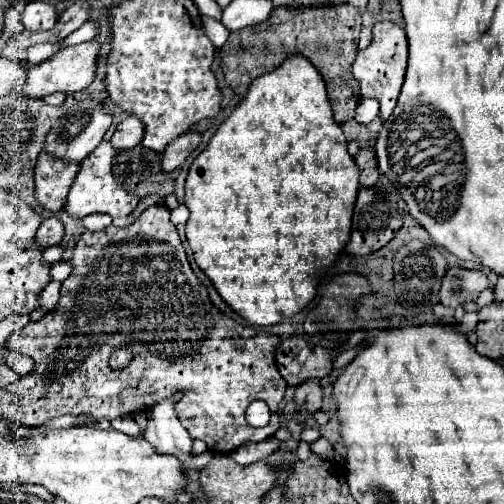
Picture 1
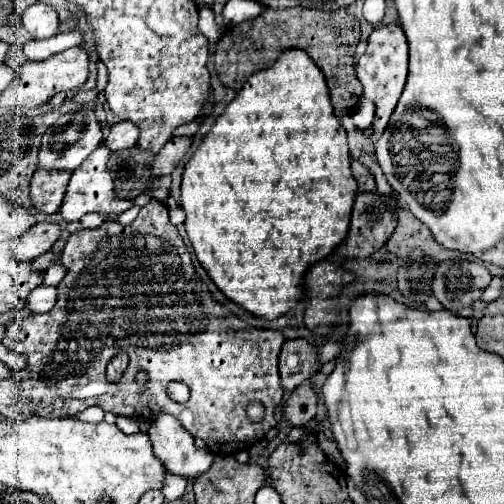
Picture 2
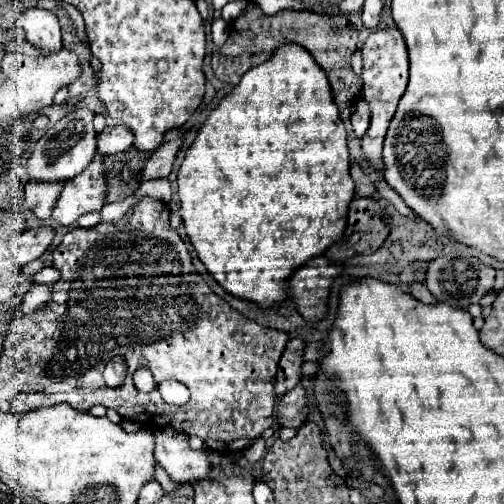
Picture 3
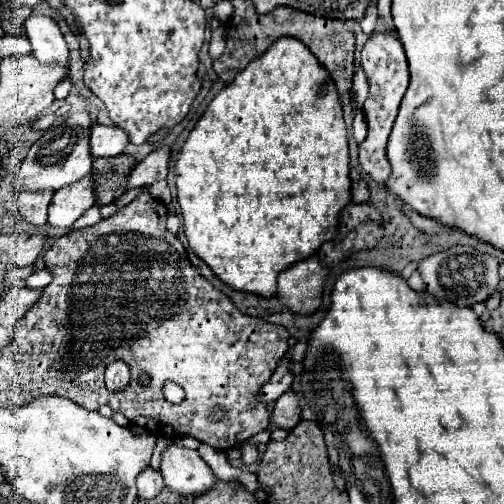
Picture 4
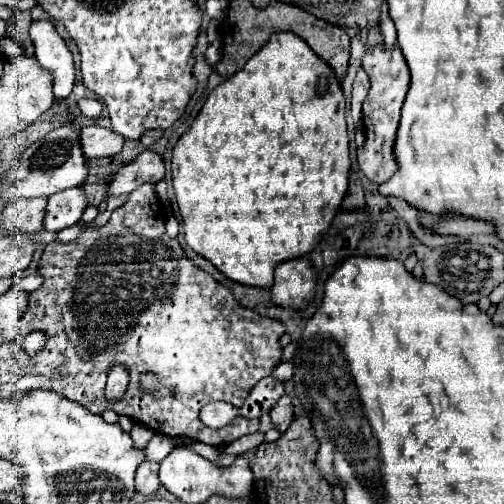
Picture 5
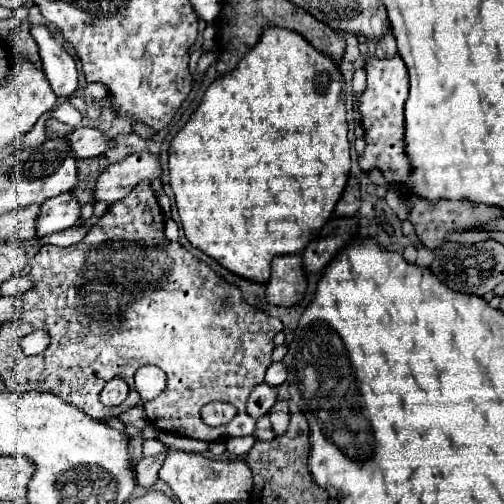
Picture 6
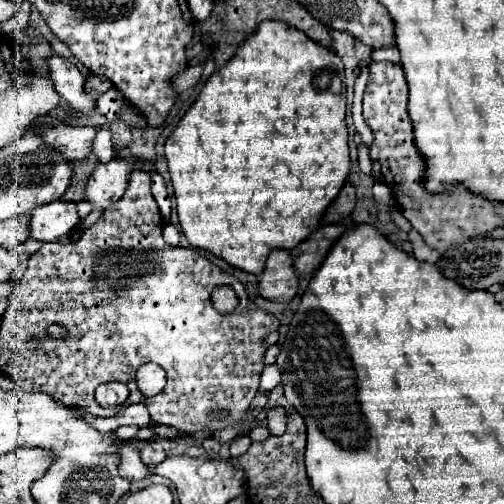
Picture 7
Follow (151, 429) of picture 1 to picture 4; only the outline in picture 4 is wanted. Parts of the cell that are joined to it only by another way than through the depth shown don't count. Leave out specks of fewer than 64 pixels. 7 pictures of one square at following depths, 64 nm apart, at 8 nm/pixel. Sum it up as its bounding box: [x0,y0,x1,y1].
[162,440,214,496]

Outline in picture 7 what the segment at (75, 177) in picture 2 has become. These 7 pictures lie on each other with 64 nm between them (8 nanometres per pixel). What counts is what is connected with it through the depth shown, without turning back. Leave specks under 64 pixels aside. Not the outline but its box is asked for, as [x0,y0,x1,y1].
[30,200,80,242]

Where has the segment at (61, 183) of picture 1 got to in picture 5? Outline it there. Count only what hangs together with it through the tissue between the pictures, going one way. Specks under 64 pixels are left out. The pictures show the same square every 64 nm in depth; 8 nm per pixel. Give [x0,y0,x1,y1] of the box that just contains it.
[2,198,48,234]

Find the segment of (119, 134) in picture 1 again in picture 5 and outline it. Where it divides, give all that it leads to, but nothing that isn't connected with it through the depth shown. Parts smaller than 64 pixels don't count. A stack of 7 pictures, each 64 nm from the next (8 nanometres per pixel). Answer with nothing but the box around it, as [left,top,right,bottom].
[82,126,124,158]

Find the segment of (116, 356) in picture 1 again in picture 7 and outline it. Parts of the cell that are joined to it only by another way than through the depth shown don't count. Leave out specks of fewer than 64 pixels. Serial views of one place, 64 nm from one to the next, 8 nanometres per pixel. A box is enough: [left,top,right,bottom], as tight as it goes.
[96,382,128,408]

